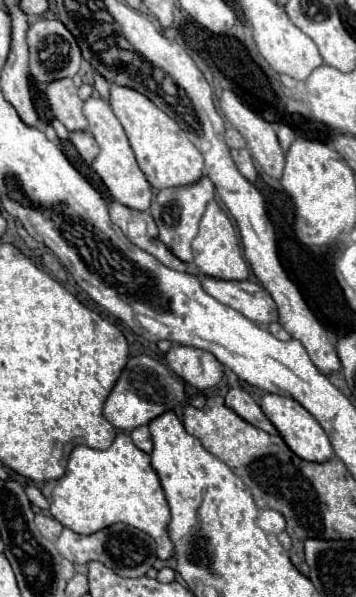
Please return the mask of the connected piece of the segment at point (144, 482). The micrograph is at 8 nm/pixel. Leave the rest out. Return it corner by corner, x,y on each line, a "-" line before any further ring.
119,433
113,445
97,451
79,445
69,455
69,473
57,481
43,485
43,495
51,503
51,515
67,529
91,535
115,523
127,523
151,535
157,543
157,557
161,561
173,557
173,541
169,539
169,505
159,485
159,477
151,467
145,451
137,449
127,433

